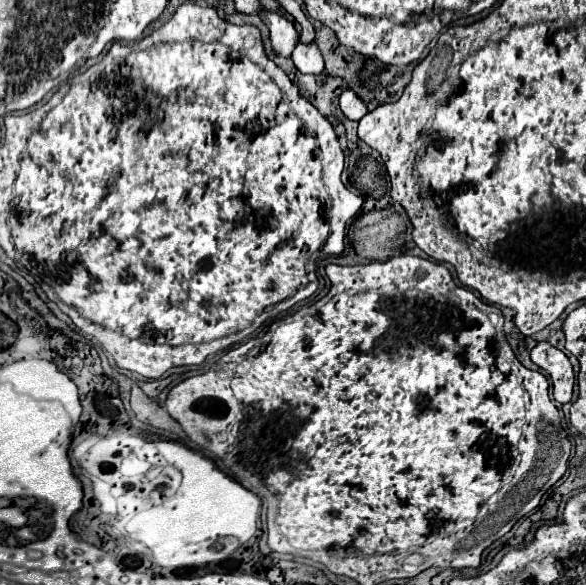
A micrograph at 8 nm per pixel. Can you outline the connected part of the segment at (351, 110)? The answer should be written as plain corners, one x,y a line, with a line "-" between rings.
349,87
343,89
343,93
341,93
341,97
339,97
339,107
341,107
343,115
345,115
347,119
351,119
351,121
359,121
359,119
367,113
365,103
363,103

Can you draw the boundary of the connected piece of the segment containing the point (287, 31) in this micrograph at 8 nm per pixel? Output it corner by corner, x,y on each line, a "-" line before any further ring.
263,9
263,13
259,13
259,17
263,19
263,23
271,31
275,53
279,53
283,57
289,57
293,53
293,47
297,45
297,39
299,39
293,23
289,23
279,13
273,13
273,11
267,11
267,9

